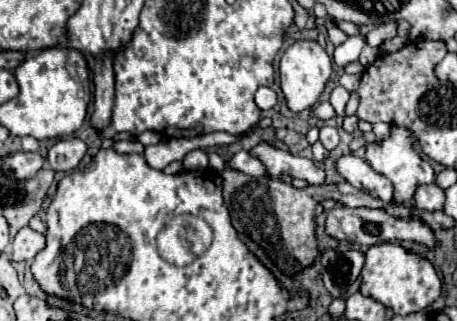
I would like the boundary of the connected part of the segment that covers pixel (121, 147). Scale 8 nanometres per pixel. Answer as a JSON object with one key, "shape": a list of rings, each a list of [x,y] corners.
{"shape":[[[115,141],[113,149],[115,149],[117,153],[129,155],[129,153],[143,153],[145,147],[143,147],[139,141],[135,141],[135,143],[131,143],[131,141]]]}

